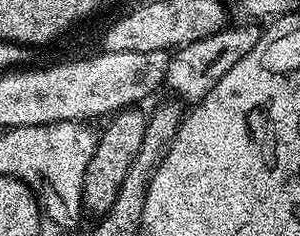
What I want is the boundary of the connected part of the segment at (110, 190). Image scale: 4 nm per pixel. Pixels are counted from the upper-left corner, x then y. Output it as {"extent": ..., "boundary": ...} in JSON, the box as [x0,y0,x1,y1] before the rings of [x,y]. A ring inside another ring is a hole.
{"extent":[83,106,148,217],"boundary":[[[129,106],[119,110],[106,120],[107,128],[98,132],[95,141],[95,152],[85,169],[83,178],[83,209],[92,211],[95,217],[101,217],[117,201],[117,189],[121,189],[121,181],[125,181],[125,173],[133,165],[133,157],[137,157],[137,149],[141,149],[141,141],[145,141],[145,125],[148,112],[138,106]]]}

